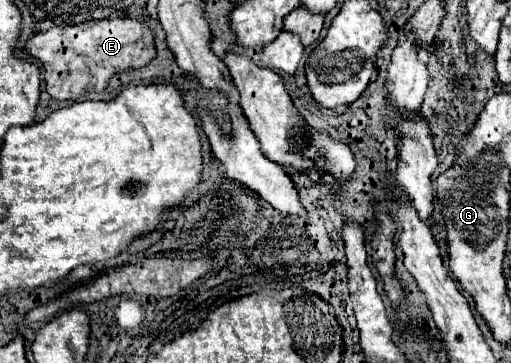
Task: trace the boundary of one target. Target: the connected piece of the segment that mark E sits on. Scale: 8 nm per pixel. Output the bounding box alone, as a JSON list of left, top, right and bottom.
[24,16,156,100]

